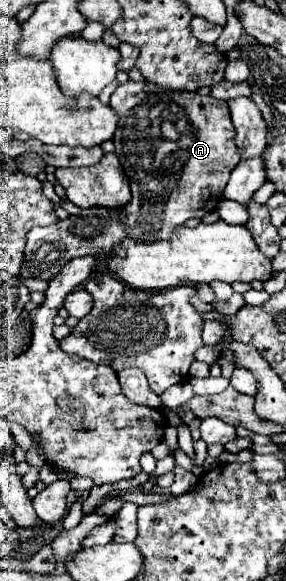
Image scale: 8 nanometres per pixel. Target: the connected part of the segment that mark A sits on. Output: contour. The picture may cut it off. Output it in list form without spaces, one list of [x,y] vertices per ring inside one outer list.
[[[126,82],[112,94],[110,106],[118,114],[118,128],[114,132],[116,156],[132,188],[132,200],[126,206],[126,218],[122,222],[132,238],[168,240],[172,230],[188,218],[202,218],[206,212],[216,210],[230,172],[240,162],[230,110],[224,100],[196,92],[162,90],[152,82]]]

